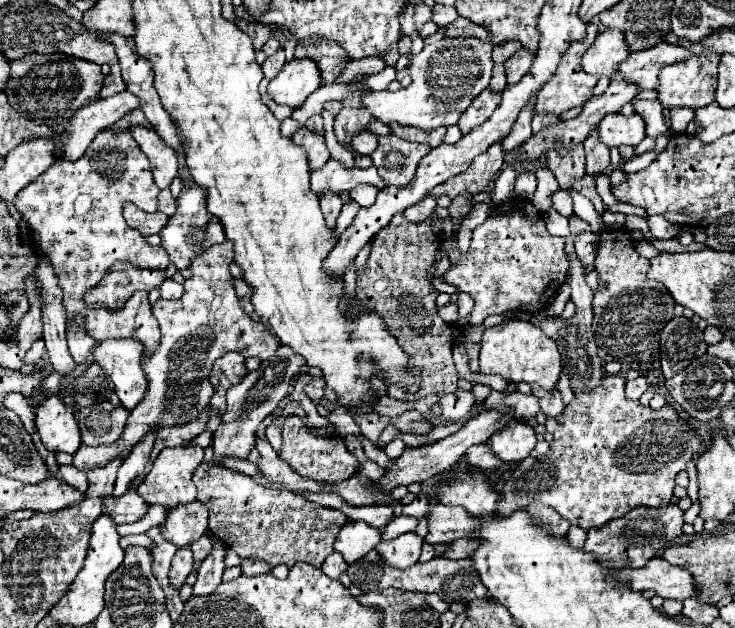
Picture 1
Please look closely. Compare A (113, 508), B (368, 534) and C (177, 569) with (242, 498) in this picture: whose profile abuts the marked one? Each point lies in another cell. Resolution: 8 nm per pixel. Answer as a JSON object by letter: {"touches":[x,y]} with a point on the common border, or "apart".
{"A":"apart","B":{"touches":[337,535]},"C":"apart"}

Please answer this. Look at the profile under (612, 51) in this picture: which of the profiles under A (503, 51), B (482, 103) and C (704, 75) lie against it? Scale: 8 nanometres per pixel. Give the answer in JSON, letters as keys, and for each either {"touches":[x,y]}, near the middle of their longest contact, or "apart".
{"A":"apart","B":"apart","C":"apart"}

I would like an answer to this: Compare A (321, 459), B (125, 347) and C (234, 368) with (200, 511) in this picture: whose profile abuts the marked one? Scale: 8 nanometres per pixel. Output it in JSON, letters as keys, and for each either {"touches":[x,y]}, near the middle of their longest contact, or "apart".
{"A":"apart","B":"apart","C":"apart"}

